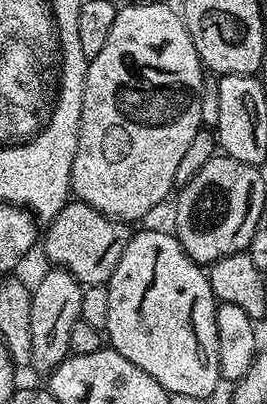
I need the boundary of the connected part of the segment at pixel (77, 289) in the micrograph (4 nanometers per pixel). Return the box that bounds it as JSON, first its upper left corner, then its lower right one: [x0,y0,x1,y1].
[30,269,84,373]

